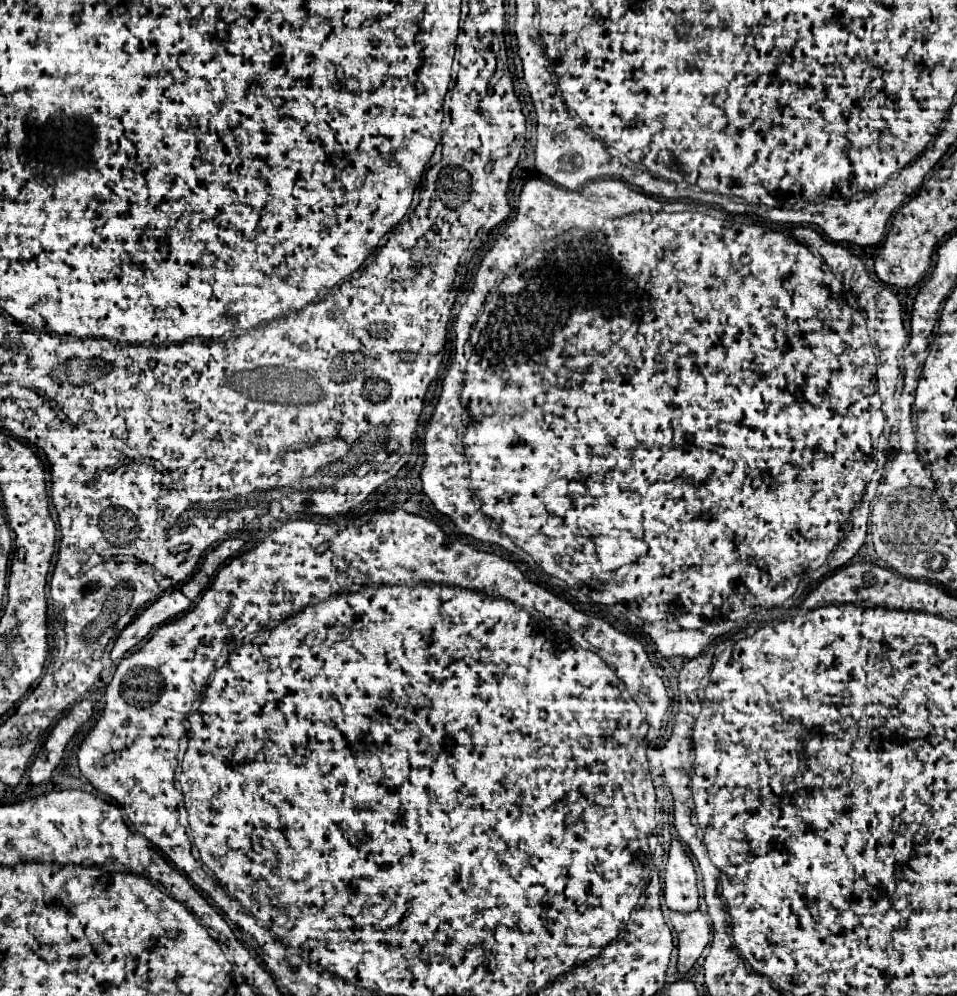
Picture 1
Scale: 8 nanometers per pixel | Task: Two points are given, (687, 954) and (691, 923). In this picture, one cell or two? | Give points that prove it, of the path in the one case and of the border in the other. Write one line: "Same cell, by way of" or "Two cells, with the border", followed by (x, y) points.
Same cell, by way of (696, 939)

